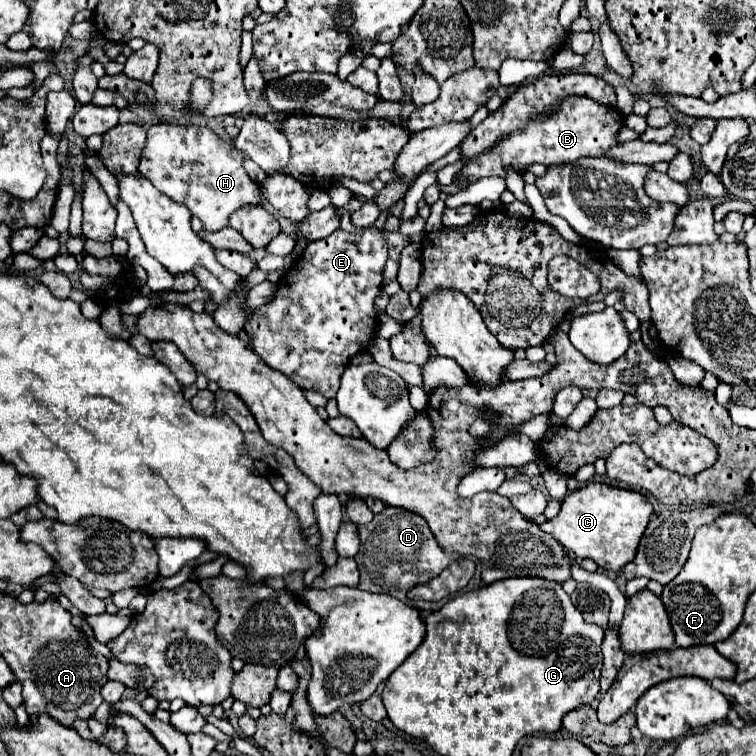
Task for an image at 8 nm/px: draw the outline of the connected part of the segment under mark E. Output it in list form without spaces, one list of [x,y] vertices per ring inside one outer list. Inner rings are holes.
[[[369,228],[361,234],[349,234],[349,232],[343,232],[343,230],[337,230],[335,234],[331,234],[329,238],[323,238],[323,240],[317,240],[317,242],[309,242],[309,246],[303,250],[301,258],[287,270],[287,274],[281,276],[279,280],[279,286],[277,286],[277,292],[275,292],[275,298],[261,306],[259,308],[259,316],[251,320],[251,324],[247,324],[247,332],[253,336],[253,350],[275,370],[283,372],[287,378],[291,378],[295,384],[303,386],[303,388],[313,388],[313,390],[319,390],[321,394],[325,394],[327,398],[335,398],[337,390],[339,390],[339,378],[345,370],[345,366],[349,364],[349,358],[357,352],[365,352],[375,336],[375,324],[377,324],[377,314],[375,314],[375,308],[373,308],[373,300],[375,296],[381,292],[381,284],[383,284],[383,266],[387,262],[387,240],[383,238],[383,232],[381,230],[375,230],[375,228]],[[349,236],[359,236],[359,240],[349,240]],[[279,346],[287,350],[287,354],[279,354]]]

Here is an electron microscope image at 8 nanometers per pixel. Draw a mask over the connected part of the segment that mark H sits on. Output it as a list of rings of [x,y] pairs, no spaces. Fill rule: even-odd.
[[[159,122],[149,128],[147,136],[147,148],[143,150],[139,172],[145,174],[145,178],[149,178],[149,182],[153,182],[153,186],[157,186],[157,190],[161,190],[165,196],[179,204],[185,204],[191,216],[203,222],[203,228],[207,232],[217,232],[225,228],[229,216],[237,208],[247,204],[261,204],[261,192],[243,168],[245,154],[237,148],[231,148],[227,142],[219,140],[219,136],[207,126],[199,126],[197,122]]]

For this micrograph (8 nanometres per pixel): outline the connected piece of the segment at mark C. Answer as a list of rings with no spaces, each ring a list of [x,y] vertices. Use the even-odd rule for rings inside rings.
[[[589,482],[583,488],[569,492],[559,514],[553,520],[543,522],[541,530],[549,532],[577,558],[591,558],[599,568],[617,572],[635,558],[639,540],[649,524],[651,514],[653,506],[643,494],[601,482]]]

